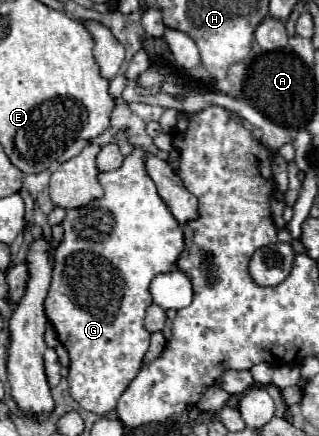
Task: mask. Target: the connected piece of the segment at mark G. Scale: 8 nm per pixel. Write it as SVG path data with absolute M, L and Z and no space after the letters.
M134 148L130 156L124 158L124 164L118 170L112 172L100 172L98 174L98 182L104 188L104 196L100 200L94 200L82 208L76 210L66 210L66 218L62 222L64 226L64 238L60 242L60 246L54 252L54 272L52 272L52 284L50 284L50 292L46 298L46 316L48 322L54 326L60 344L68 350L70 354L70 374L68 374L68 384L70 384L70 394L72 398L88 412L94 412L98 416L106 416L108 412L114 410L118 398L122 396L122 392L128 388L128 384L134 380L134 376L138 374L142 360L148 352L148 344L150 344L150 332L144 328L144 314L146 308L152 304L152 296L150 296L150 282L158 276L158 274L166 274L176 270L176 260L184 248L184 240L182 240L182 228L178 224L178 220L172 216L172 212L168 210L168 206L162 202L162 198L156 192L154 182L150 180L150 176L144 170L144 150L142 148Z

